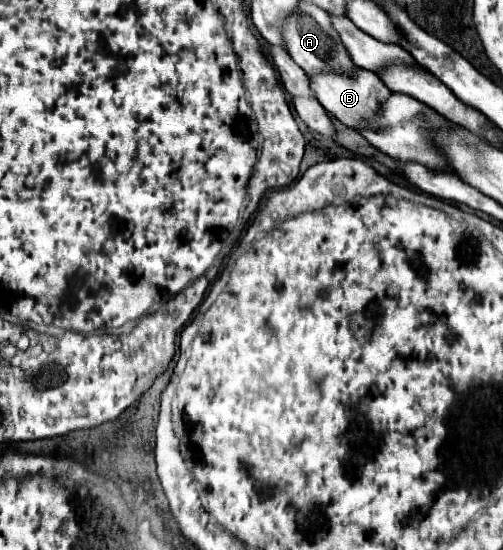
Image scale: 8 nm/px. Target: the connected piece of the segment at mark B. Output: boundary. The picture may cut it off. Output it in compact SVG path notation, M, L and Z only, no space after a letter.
M360 70L356 76L348 78L348 76L338 76L338 74L318 74L318 76L310 76L310 86L316 92L318 102L326 108L326 112L330 112L332 116L336 116L342 124L350 126L350 128L364 128L368 118L376 116L380 112L380 104L392 94L388 90L388 86L378 78L378 74L370 72L370 70Z

